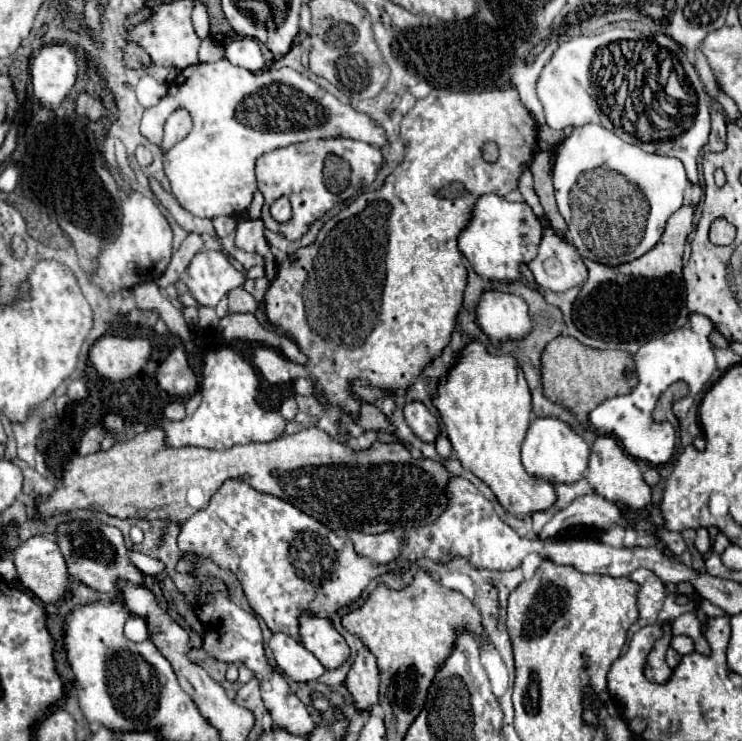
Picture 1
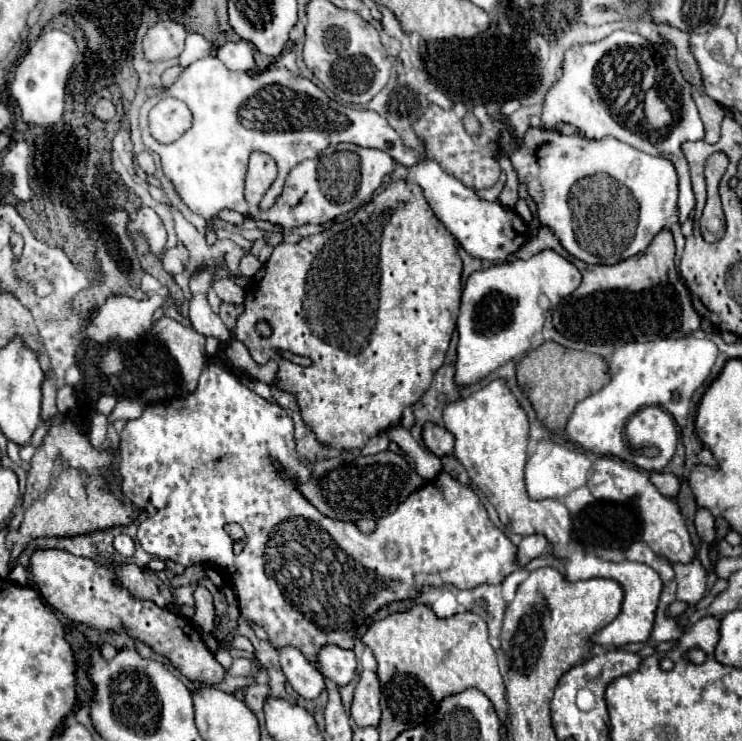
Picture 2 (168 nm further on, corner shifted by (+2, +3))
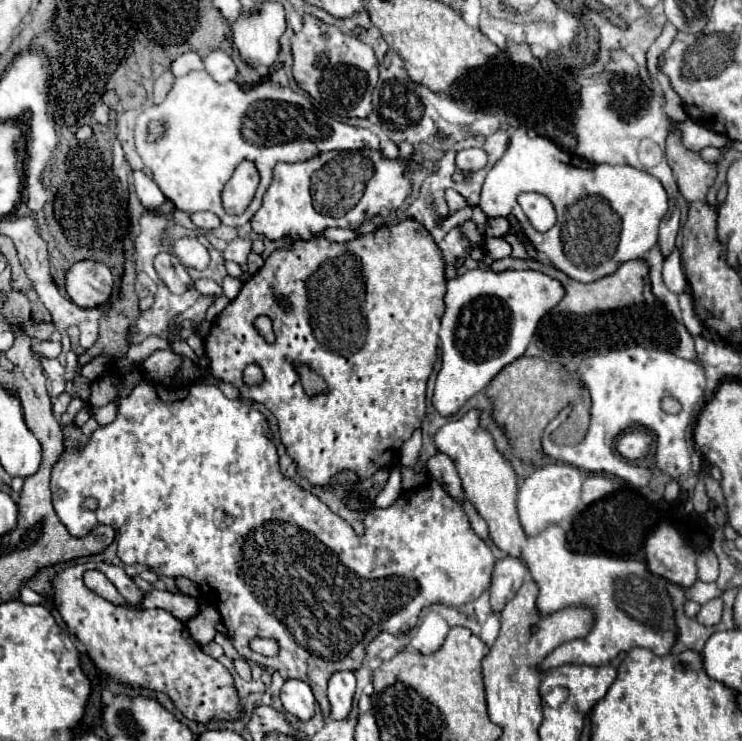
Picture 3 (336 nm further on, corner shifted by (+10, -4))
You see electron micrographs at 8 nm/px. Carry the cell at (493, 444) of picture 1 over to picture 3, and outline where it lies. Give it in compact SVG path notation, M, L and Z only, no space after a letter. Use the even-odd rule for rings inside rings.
M471 409L461 419L445 423L437 435L435 445L447 453L461 477L463 493L473 501L477 513L487 521L493 543L507 555L519 557L527 563L533 581L539 585L537 609L553 613L571 605L587 605L595 613L595 625L583 639L573 639L559 645L541 665L541 671L555 669L565 663L577 665L605 665L621 651L645 647L655 655L667 655L675 643L673 605L667 593L667 581L649 575L645 563L631 559L615 559L607 555L571 557L565 545L565 533L559 525L549 525L543 533L527 537L517 515L517 475L511 461L497 449L493 435L481 427L481 411Z

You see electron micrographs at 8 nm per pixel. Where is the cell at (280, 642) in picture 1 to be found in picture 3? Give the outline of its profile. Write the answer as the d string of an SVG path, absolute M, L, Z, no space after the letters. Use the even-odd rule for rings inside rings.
M287 679L281 689L281 703L287 713L307 721L315 713L315 697L311 687L301 679Z

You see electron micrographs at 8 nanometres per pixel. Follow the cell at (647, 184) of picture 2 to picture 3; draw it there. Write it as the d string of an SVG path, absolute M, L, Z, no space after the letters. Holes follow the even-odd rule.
M519 127L511 135L511 141L509 141L505 155L487 173L487 179L485 179L483 191L481 191L479 207L485 211L487 217L513 215L537 251L545 253L547 259L557 269L561 269L565 275L569 275L571 279L587 283L587 281L595 281L599 277L611 275L625 261L645 257L647 251L657 243L657 229L659 229L659 223L669 209L669 203L667 203L667 193L665 193L665 189L657 177L653 177L641 169L635 169L631 165L595 165L595 163L589 163L589 161L585 161L573 153L559 149L551 139L527 137L527 131Z

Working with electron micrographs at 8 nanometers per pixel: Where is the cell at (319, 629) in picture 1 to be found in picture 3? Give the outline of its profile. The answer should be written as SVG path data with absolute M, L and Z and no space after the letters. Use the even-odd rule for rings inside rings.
M337 671L329 679L327 697L331 701L331 719L345 719L351 711L351 701L355 693L353 671Z

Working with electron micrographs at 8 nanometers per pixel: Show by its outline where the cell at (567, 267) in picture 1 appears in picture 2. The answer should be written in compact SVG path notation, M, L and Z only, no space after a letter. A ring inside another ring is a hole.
M543 250L535 254L529 260L513 260L513 262L501 262L493 264L485 270L473 272L463 290L463 300L461 300L461 312L457 318L457 332L459 332L459 342L457 342L457 362L455 362L455 378L453 382L459 388L477 384L479 380L487 378L493 370L499 366L507 364L509 360L521 358L533 342L533 336L541 332L543 322L547 312L565 296L569 296L577 286L581 284L581 272L565 258L561 258L553 250Z

